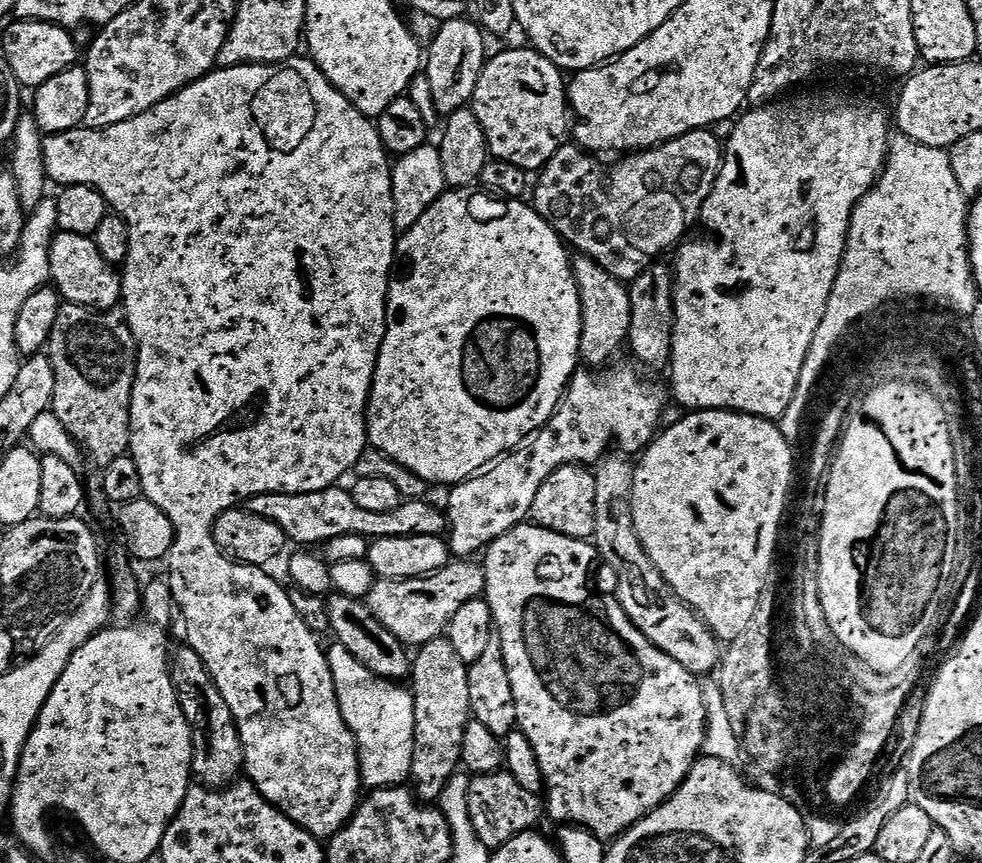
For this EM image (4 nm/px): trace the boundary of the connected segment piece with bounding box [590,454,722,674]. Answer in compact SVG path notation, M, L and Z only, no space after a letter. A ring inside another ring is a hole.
M620 454L605 455L604 459L597 460L594 465L592 477L594 478L594 524L591 543L596 546L596 555L606 567L612 571L612 584L616 587L614 599L620 605L626 618L634 625L641 634L648 639L658 650L662 650L666 654L670 654L670 658L674 658L674 662L682 662L682 666L686 666L686 670L690 670L693 674L701 674L707 672L712 674L720 663L722 653L721 641L716 639L707 625L692 611L688 605L673 596L668 585L665 584L660 573L652 567L648 560L648 556L644 553L644 547L641 546L636 532L632 529L632 508L630 505L632 493L632 474L633 465L627 464L625 457Z

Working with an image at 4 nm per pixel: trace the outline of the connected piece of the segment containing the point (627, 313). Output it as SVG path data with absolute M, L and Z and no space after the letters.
M577 259L574 264L576 286L580 291L580 350L579 359L585 365L602 364L612 356L619 344L623 345L630 330L631 308L628 288L615 279L605 268L598 267L593 260Z

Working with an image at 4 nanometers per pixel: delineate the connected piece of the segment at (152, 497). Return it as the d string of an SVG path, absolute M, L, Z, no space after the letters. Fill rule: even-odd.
M237 64L230 68L220 68L212 70L207 75L203 75L199 80L194 80L173 96L167 96L162 102L158 102L153 108L147 108L136 116L131 116L129 120L123 120L117 124L111 124L108 128L86 128L79 126L70 128L66 132L57 132L49 135L43 141L43 168L49 181L57 180L60 186L70 184L85 184L87 188L93 188L100 193L100 197L105 205L115 215L124 221L128 228L128 253L122 265L122 279L120 282L120 298L124 316L128 319L128 332L132 335L132 340L136 343L136 372L131 377L131 396L128 402L128 447L132 460L136 463L138 474L140 475L141 493L158 510L166 514L172 523L174 539L168 555L166 565L168 564L168 577L166 583L170 593L171 603L176 603L176 608L180 611L180 616L184 619L184 636L187 647L192 648L198 658L206 666L210 678L218 686L220 696L226 702L233 720L236 722L236 733L240 736L240 745L244 748L244 766L243 771L248 772L247 779L260 792L268 803L279 808L281 813L289 816L299 828L304 828L309 834L317 838L331 838L339 828L351 819L352 813L356 811L356 805L361 799L362 781L358 771L358 749L356 741L352 738L352 733L348 730L348 724L345 723L340 713L340 703L336 701L336 687L332 685L332 675L328 669L328 657L325 649L320 649L320 640L314 633L308 629L308 624L302 617L296 613L296 608L292 605L292 600L288 597L288 592L280 584L275 584L267 576L265 569L260 566L244 567L236 563L235 559L229 558L224 554L215 554L212 543L212 523L226 511L227 508L237 507L241 498L257 496L258 494L310 494L314 490L331 488L337 483L339 476L344 476L355 466L360 457L360 453L366 448L366 424L365 416L368 407L368 392L372 388L372 371L376 368L376 354L380 351L380 337L384 335L386 327L386 285L390 280L390 271L388 267L394 264L394 214L391 210L391 165L390 160L383 144L378 139L375 131L375 125L371 119L360 113L353 106L351 108L316 108L316 100L324 100L324 96L316 96L316 92L308 92L304 88L304 80L296 76L296 72L280 72L279 64Z

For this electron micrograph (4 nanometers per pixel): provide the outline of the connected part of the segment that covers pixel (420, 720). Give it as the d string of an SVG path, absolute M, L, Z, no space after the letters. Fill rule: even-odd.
M437 638L419 645L420 652L410 660L410 691L414 708L414 738L412 739L412 771L411 783L416 783L414 792L421 801L436 802L444 793L448 780L461 767L460 746L464 737L464 727L470 722L468 710L468 669L469 665L454 654L454 646L450 646L447 638Z

